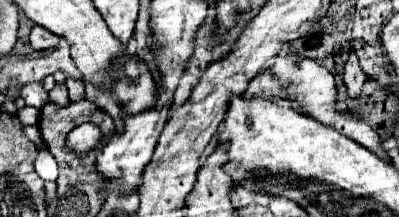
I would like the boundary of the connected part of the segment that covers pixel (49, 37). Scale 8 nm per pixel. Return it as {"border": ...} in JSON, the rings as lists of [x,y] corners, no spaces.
{"border":[[[38,25],[32,27],[30,31],[30,45],[40,51],[40,49],[54,49],[58,45],[60,37],[54,37],[54,33],[50,33],[48,29],[42,29]]]}

